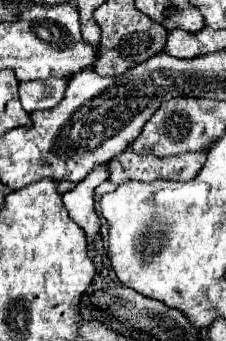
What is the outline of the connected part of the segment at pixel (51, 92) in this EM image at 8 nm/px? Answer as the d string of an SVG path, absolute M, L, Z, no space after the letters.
M46 78L46 80L32 80L20 82L20 100L22 108L26 110L46 110L54 108L62 102L66 92L68 78Z

